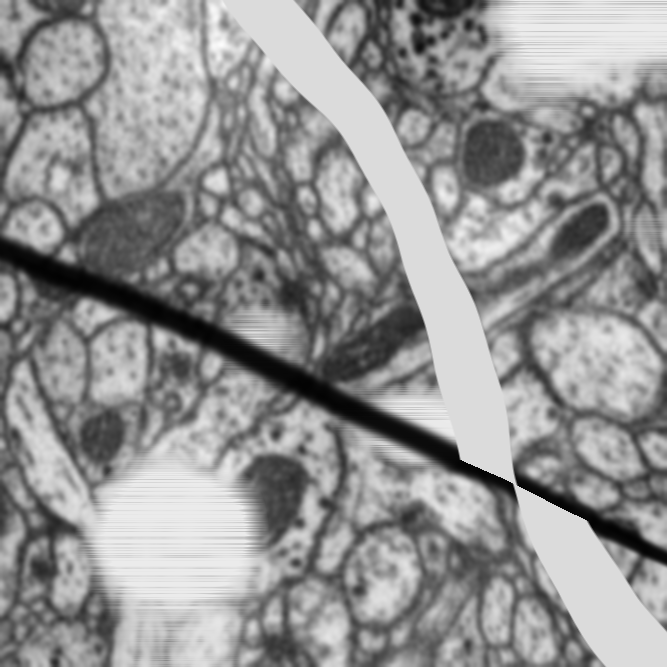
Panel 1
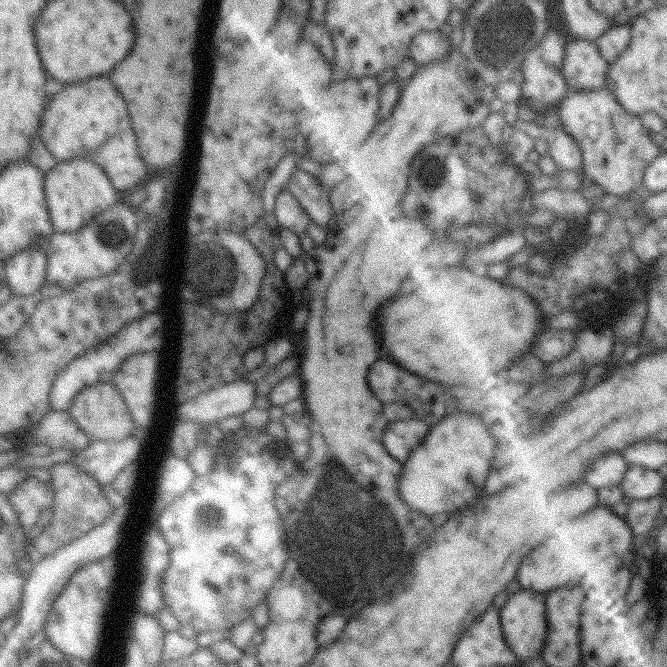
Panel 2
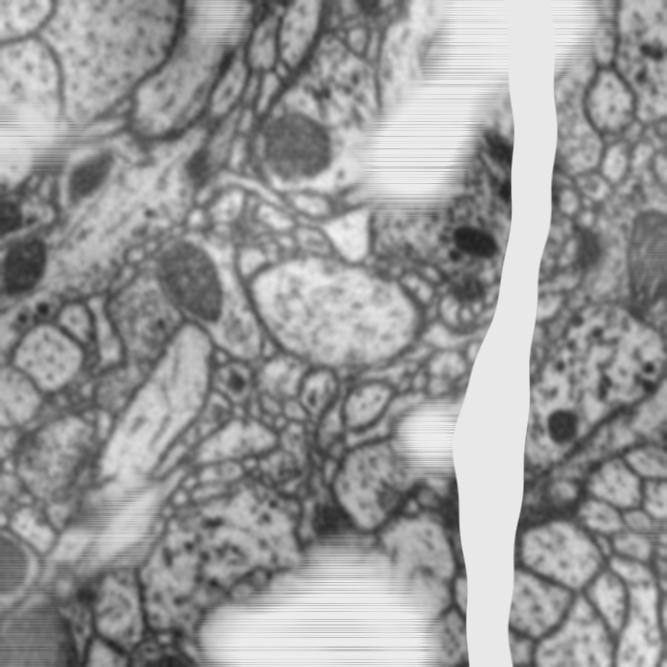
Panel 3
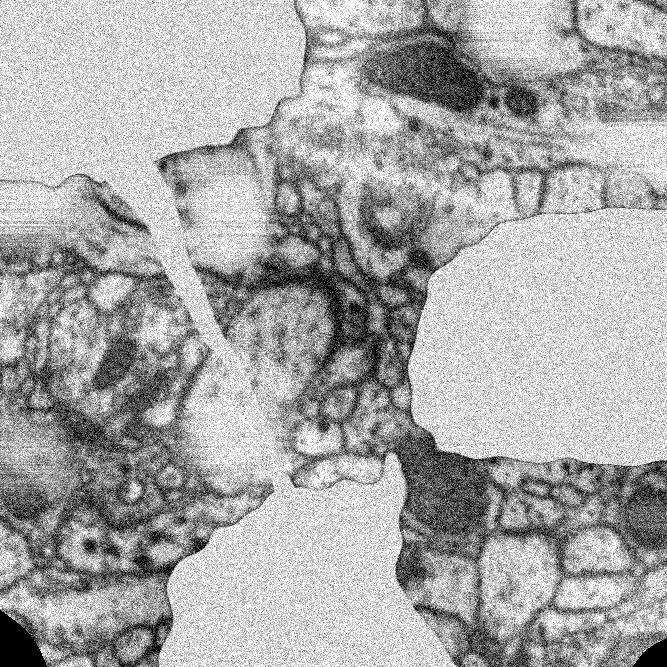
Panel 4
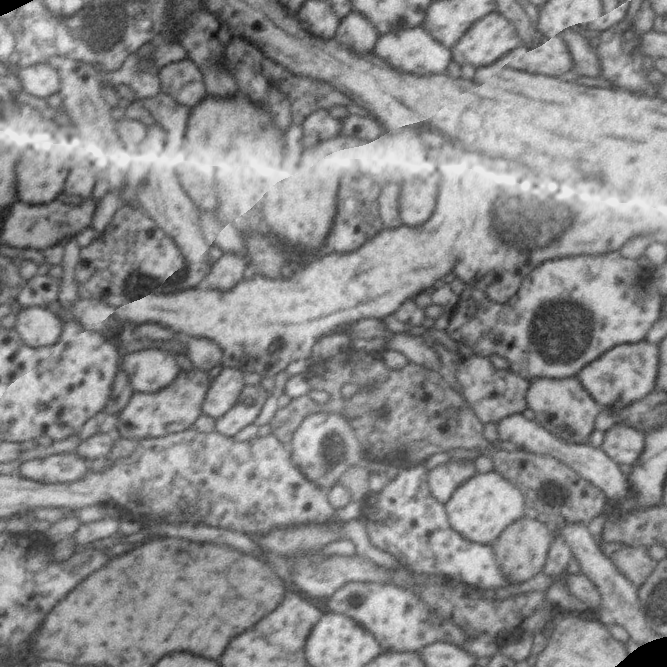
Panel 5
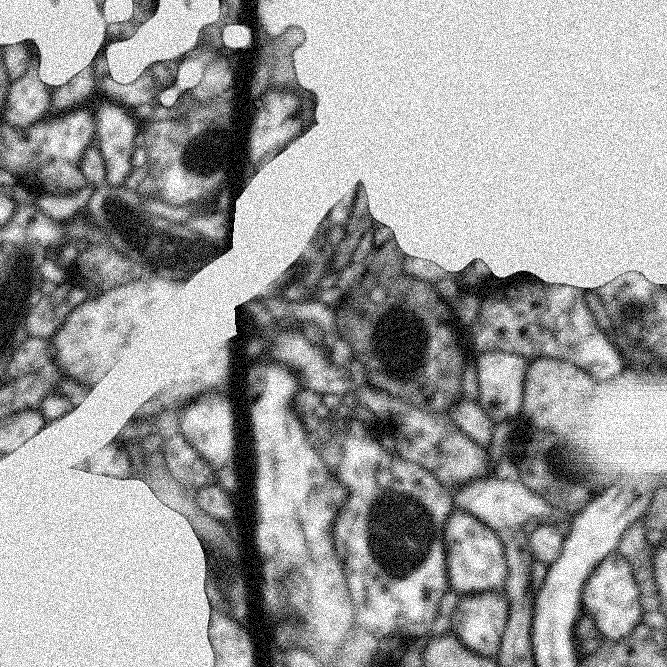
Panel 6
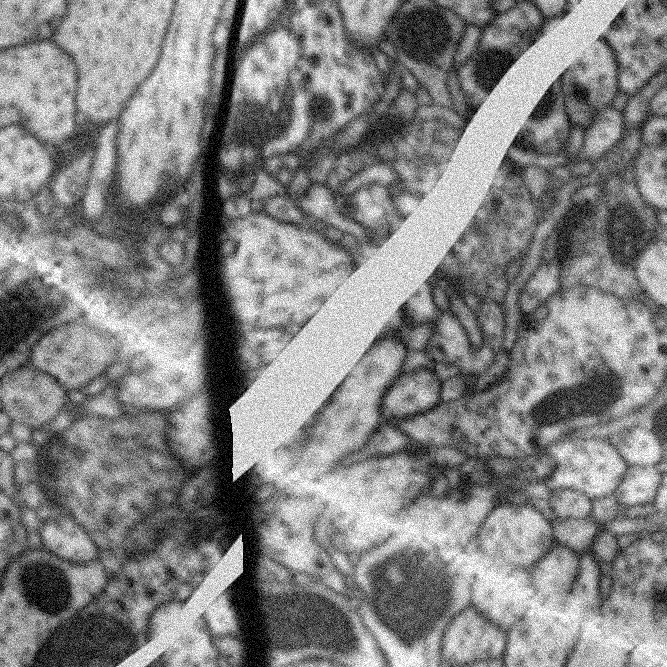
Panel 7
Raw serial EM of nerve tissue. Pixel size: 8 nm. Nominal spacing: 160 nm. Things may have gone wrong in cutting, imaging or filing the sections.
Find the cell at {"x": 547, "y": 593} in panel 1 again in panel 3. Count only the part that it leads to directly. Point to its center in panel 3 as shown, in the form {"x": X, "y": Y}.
{"x": 576, "y": 658}

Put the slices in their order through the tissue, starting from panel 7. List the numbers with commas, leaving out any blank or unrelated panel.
7, 3, 4, 2, 5, 6, 1

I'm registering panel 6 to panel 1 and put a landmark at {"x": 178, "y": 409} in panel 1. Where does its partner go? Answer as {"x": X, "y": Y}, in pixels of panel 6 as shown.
{"x": 479, "y": 438}

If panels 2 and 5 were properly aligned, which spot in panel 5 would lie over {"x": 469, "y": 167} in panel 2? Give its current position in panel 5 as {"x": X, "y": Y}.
{"x": 130, "y": 261}

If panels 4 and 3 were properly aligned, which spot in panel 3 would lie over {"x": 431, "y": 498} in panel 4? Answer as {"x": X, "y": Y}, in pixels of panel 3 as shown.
{"x": 349, "y": 530}

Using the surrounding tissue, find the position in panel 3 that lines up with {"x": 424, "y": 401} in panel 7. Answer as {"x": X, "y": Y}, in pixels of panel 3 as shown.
{"x": 375, "y": 401}

